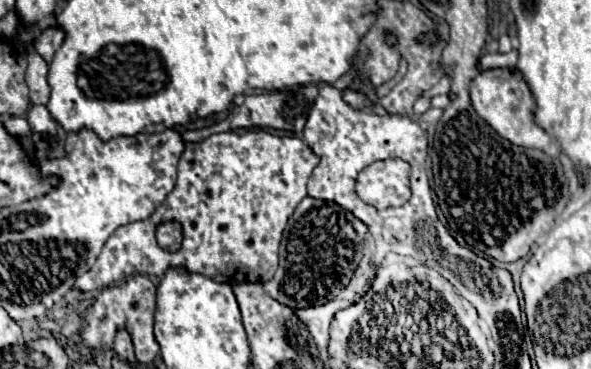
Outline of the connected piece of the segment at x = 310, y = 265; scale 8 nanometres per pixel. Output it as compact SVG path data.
M303 198L287 222L279 248L279 268L273 280L265 282L265 292L291 310L327 304L327 292L345 288L363 258L367 226L351 212L325 200Z

